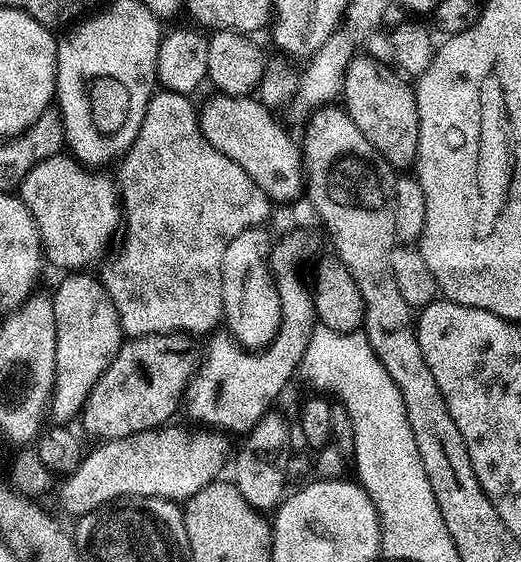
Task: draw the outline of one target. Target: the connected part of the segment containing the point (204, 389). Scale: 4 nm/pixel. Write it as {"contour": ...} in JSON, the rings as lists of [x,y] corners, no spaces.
{"contour":[[[299,231],[293,232],[284,243],[276,242],[272,246],[269,262],[275,287],[279,291],[281,322],[275,339],[266,349],[258,353],[235,349],[231,363],[223,363],[218,345],[208,345],[207,355],[205,351],[185,396],[185,411],[187,407],[193,418],[203,422],[200,424],[222,429],[227,433],[247,433],[268,414],[271,402],[286,389],[287,382],[296,378],[299,362],[317,325],[315,296],[310,286],[303,287],[303,275],[299,272],[303,267],[303,254],[306,251],[303,235]]]}

